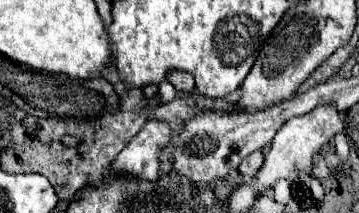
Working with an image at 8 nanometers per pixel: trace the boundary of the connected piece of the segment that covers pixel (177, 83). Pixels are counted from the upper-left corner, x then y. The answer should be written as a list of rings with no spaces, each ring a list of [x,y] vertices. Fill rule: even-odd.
[[[173,70],[173,72],[169,72],[167,80],[175,86],[177,92],[193,92],[193,90],[195,90],[195,80],[193,80],[193,76],[187,74],[187,72]]]

